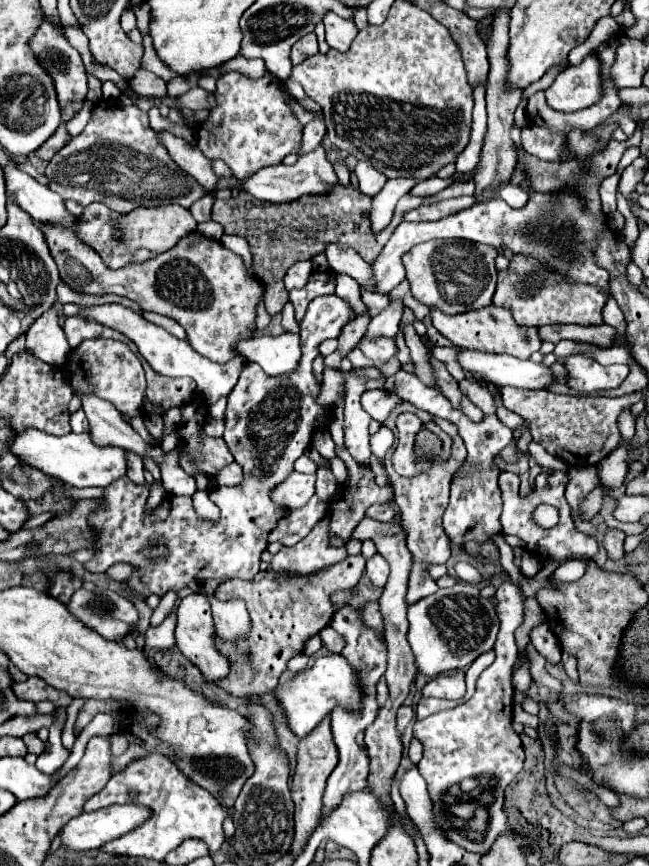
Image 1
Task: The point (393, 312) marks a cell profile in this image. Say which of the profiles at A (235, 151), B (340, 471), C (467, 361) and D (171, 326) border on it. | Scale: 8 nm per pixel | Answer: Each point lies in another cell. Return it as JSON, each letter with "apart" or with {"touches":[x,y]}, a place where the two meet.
{"A":"apart","B":"apart","C":"apart","D":"apart"}

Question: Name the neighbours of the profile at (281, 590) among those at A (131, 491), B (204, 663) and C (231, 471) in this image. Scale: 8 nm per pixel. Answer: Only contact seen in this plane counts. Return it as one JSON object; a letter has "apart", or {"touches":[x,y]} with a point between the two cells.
{"A":{"touches":[240,578]},"B":{"touches":[223,657]},"C":"apart"}

